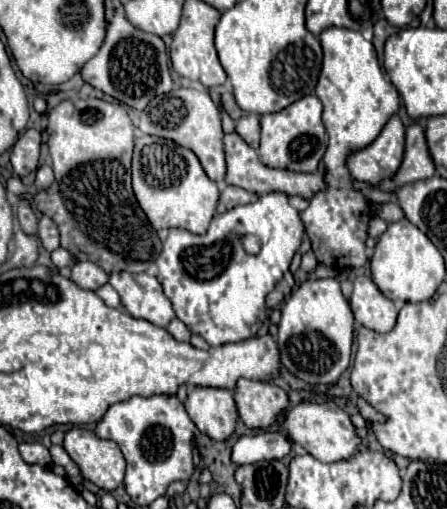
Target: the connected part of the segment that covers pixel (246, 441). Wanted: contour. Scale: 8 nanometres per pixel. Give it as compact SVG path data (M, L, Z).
M258 432L254 436L242 436L232 448L232 460L242 464L254 464L262 460L280 460L292 450L292 440L284 432Z

